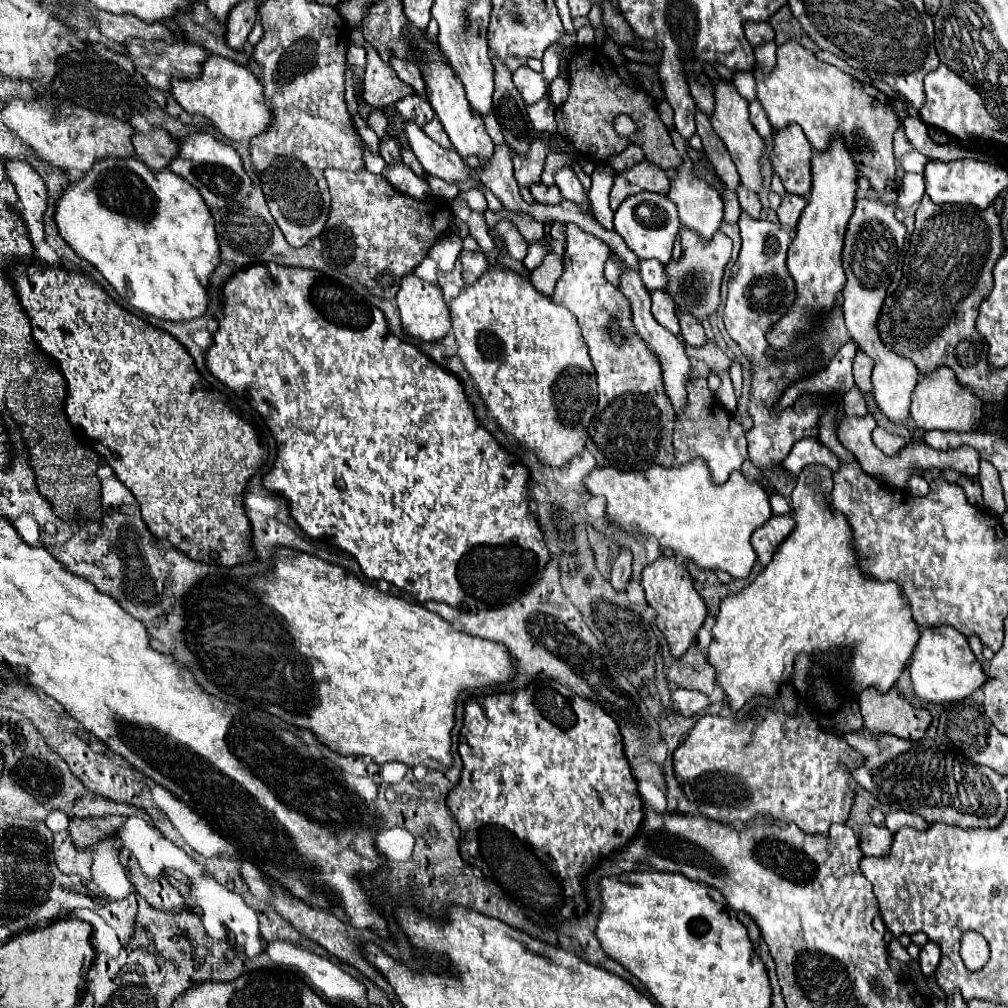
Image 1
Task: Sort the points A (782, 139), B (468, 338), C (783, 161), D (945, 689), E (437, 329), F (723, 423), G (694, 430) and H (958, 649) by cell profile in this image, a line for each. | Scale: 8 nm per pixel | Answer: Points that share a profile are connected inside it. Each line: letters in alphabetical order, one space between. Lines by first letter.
A C
B
D H
E
F G

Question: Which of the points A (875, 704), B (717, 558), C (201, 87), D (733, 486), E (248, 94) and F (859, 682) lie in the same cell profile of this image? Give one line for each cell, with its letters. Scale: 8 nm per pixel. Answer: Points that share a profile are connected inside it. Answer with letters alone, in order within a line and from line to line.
A
B D
C E
F

